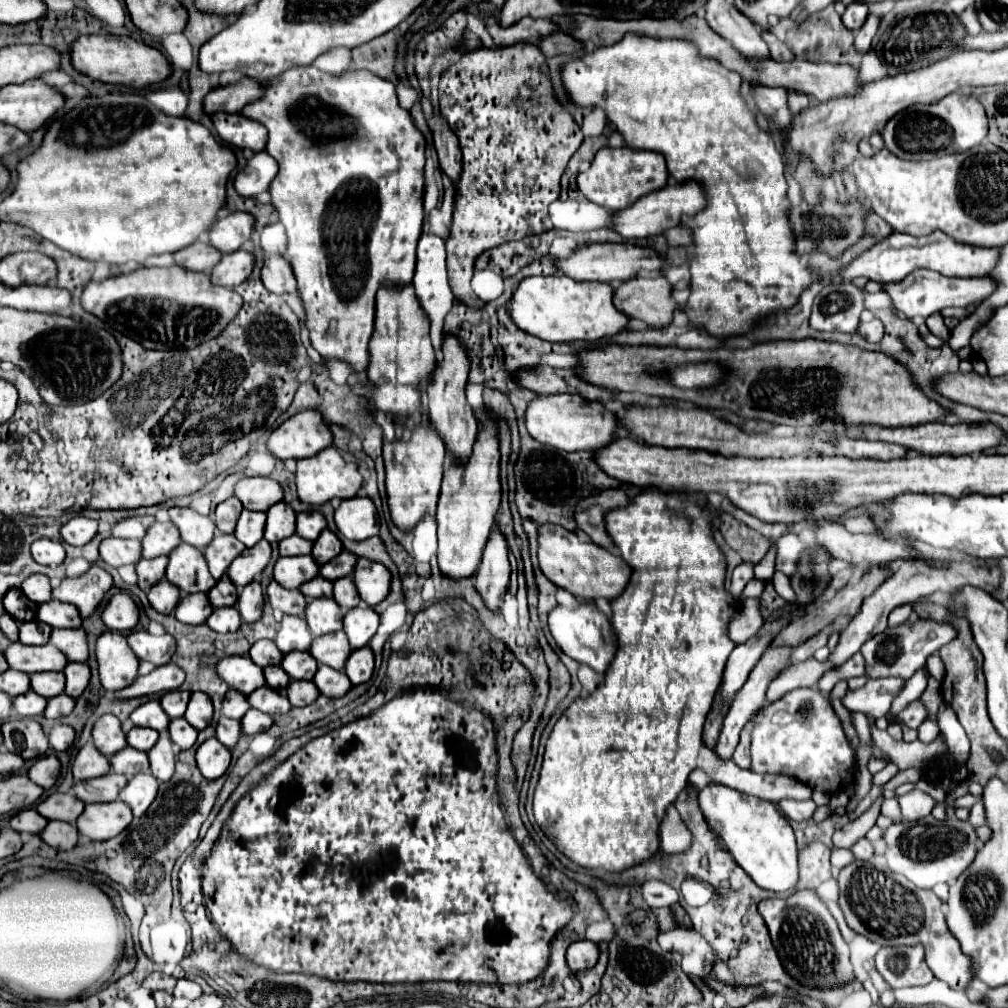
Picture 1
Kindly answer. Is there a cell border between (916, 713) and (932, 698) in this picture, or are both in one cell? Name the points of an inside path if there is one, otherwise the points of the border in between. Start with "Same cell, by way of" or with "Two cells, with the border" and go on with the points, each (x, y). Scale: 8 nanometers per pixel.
Two cells, with the border (920, 700), (924, 702), (924, 706), (926, 706), (928, 710), (928, 717), (926, 718), (926, 720)

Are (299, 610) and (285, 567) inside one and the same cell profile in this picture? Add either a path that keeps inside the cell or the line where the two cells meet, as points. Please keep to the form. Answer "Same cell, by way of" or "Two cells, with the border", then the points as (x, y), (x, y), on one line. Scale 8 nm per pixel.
Two cells, with the border (274, 580), (277, 581), (278, 584), (281, 584), (283, 587), (285, 587), (285, 589), (299, 589)

